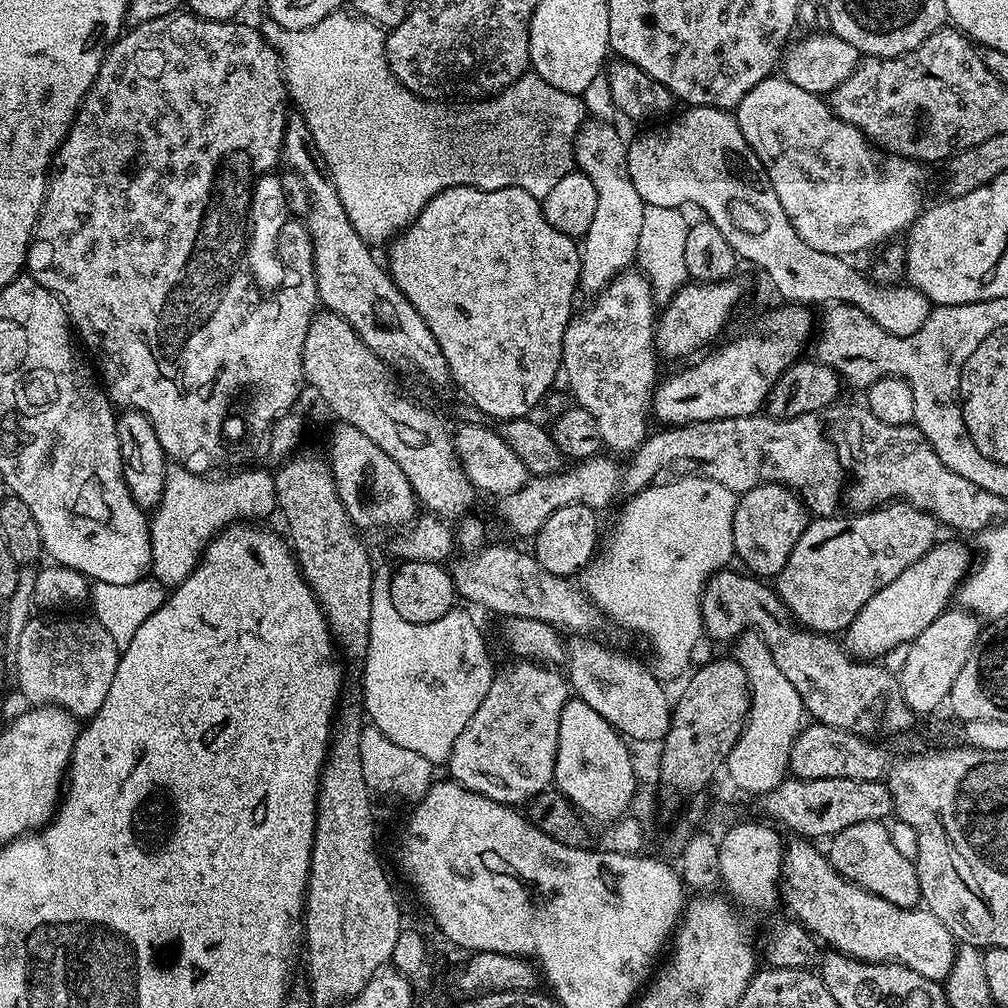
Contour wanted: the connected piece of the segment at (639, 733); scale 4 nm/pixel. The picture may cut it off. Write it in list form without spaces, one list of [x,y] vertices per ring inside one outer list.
[[[580,634],[567,641],[566,679],[575,699],[598,710],[598,714],[602,714],[602,718],[606,718],[606,722],[610,722],[610,726],[629,741],[663,741],[672,725],[673,710],[670,696],[668,700],[664,693],[665,685],[647,663],[639,664],[634,657],[615,652],[596,640],[599,639]]]

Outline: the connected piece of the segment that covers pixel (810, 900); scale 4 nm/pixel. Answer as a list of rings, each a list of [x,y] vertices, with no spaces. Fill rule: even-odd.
[[[792,838],[786,844],[784,854],[784,870],[782,873],[782,900],[788,903],[791,914],[816,938],[817,941],[828,943],[829,949],[843,952],[866,964],[887,964],[895,962],[922,974],[937,982],[947,980],[954,966],[954,958],[958,947],[957,937],[943,922],[923,906],[899,908],[894,902],[886,902],[878,894],[866,890],[860,884],[850,882],[829,862],[827,855],[815,848],[808,838]]]

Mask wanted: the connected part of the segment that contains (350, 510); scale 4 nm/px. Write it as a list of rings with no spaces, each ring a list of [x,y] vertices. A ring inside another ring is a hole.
[[[339,422],[333,425],[332,433],[328,436],[326,459],[338,498],[352,523],[360,530],[411,525],[418,516],[418,501],[398,462],[394,462],[390,454],[385,454],[375,442],[370,442],[370,438],[366,438],[358,426]]]

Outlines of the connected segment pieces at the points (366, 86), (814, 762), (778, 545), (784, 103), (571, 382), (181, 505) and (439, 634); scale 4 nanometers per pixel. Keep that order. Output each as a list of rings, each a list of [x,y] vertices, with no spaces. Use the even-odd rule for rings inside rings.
[[[341,10],[331,12],[329,16],[322,18],[322,22],[297,32],[279,28],[277,24],[271,22],[265,23],[265,25],[265,28],[262,28],[262,35],[280,53],[291,103],[295,107],[296,104],[300,107],[297,109],[304,117],[304,121],[308,123],[312,141],[316,143],[316,149],[324,160],[324,167],[327,168],[328,174],[332,177],[334,186],[338,190],[338,198],[342,198],[342,206],[346,206],[350,226],[354,226],[354,230],[358,230],[360,237],[370,246],[377,246],[376,244],[380,243],[383,245],[385,242],[391,241],[397,232],[416,221],[416,215],[423,210],[426,202],[430,202],[430,198],[434,198],[434,194],[438,194],[450,186],[474,186],[482,190],[521,188],[534,197],[543,198],[546,194],[550,194],[550,190],[554,190],[554,186],[558,186],[558,182],[562,182],[562,178],[566,178],[568,172],[573,171],[576,136],[586,123],[583,99],[575,92],[558,90],[558,86],[550,86],[550,82],[546,82],[546,78],[542,78],[534,71],[523,72],[510,87],[496,93],[494,98],[481,99],[479,102],[473,103],[476,104],[473,108],[464,108],[461,112],[455,112],[454,109],[447,108],[447,103],[433,102],[415,96],[409,88],[402,86],[402,82],[398,82],[398,78],[390,70],[384,53],[385,29],[381,28],[379,24],[375,24],[373,20],[365,20],[351,11]]]
[[[809,723],[801,728],[789,754],[791,775],[798,780],[814,778],[854,778],[855,780],[884,780],[890,767],[883,743],[859,736],[829,724]]]
[[[763,484],[743,493],[736,501],[734,510],[735,559],[745,564],[749,573],[760,578],[774,578],[786,566],[794,542],[806,530],[810,513],[804,501],[783,484]],[[748,567],[748,568],[747,568]]]
[[[773,74],[766,77],[762,82],[758,82],[758,86],[754,86],[754,90],[750,90],[750,94],[746,94],[746,98],[742,98],[742,102],[736,105],[734,115],[742,134],[745,135],[746,142],[750,144],[754,154],[761,159],[762,166],[765,167],[766,174],[769,175],[770,182],[773,183],[774,191],[778,194],[782,207],[786,210],[786,215],[793,223],[794,229],[797,230],[798,236],[816,251],[848,258],[852,256],[851,252],[860,252],[863,248],[874,247],[875,244],[878,244],[877,246],[883,245],[885,242],[898,237],[896,235],[900,231],[901,235],[905,230],[911,228],[912,223],[919,218],[922,209],[925,207],[924,172],[920,169],[923,167],[917,161],[907,160],[905,156],[885,152],[883,148],[873,144],[867,136],[863,136],[857,128],[850,126],[850,122],[844,122],[842,118],[836,116],[823,95],[810,90],[802,90],[802,86],[794,86],[794,82],[790,82],[783,75]]]
[[[639,270],[619,272],[595,293],[593,300],[596,301],[589,308],[581,312],[579,309],[566,326],[566,334],[562,338],[562,376],[568,379],[568,388],[576,399],[573,401],[593,416],[601,445],[612,454],[630,454],[650,434],[650,403],[658,383],[658,353],[654,345],[658,305],[652,296],[648,277]]]
[[[172,464],[165,469],[163,494],[160,503],[153,511],[149,521],[151,534],[151,562],[148,565],[151,577],[165,588],[180,585],[201,559],[201,552],[215,537],[218,531],[229,527],[228,524],[240,518],[264,518],[277,511],[277,490],[275,475],[264,470],[238,472],[222,478],[188,471],[181,464]]]
[[[377,567],[372,573],[370,638],[368,654],[362,661],[362,707],[367,719],[390,741],[396,742],[403,749],[422,754],[433,766],[440,766],[450,758],[454,742],[458,742],[458,734],[466,730],[466,722],[474,718],[474,710],[482,706],[482,698],[486,698],[486,690],[490,690],[492,685],[494,667],[492,668],[492,660],[488,657],[488,644],[484,641],[479,626],[472,621],[471,614],[463,612],[460,606],[454,606],[434,622],[406,622],[406,618],[394,610],[394,602],[390,599],[392,574],[391,567]]]

